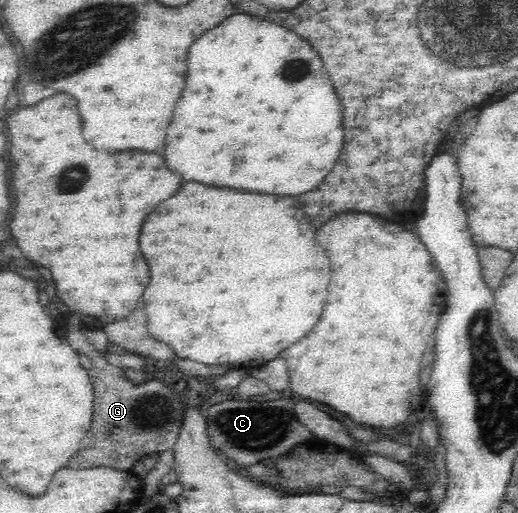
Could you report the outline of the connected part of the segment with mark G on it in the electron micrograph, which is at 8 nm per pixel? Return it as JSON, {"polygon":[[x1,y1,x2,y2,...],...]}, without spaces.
{"polygon":[[72,314,70,320,66,320,66,334,68,334,68,342,70,342,71,347,77,351,78,355,84,354,92,360,91,369,88,369,87,373,91,379,94,395,93,419,92,428,90,428,88,436,84,438,84,442,80,446,80,452,74,454,74,458,68,462,68,468,78,470,78,468,110,466,110,468,116,468,116,470,130,470,136,460,140,460,140,458,152,454,152,452,159,453,170,450,179,433,183,415,181,404,184,399,180,398,180,394,174,394,172,387,165,385,162,381,147,380,144,384,132,384,125,377,124,369,112,366,105,357,96,352,86,342,82,328,80,320,74,314]]}

